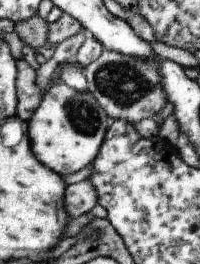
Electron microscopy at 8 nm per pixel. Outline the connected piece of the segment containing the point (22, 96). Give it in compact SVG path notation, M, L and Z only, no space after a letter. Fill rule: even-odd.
M17 59L16 67L16 118L27 123L39 106L43 91L36 85L36 70L25 59Z

